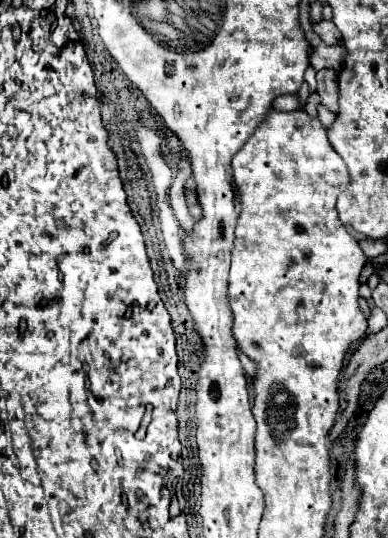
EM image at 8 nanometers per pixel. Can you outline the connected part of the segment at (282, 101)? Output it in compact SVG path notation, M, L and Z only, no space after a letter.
M297 93L295 95L285 95L285 97L281 95L279 99L275 99L273 109L277 109L277 111L295 111L295 109L299 109Z

